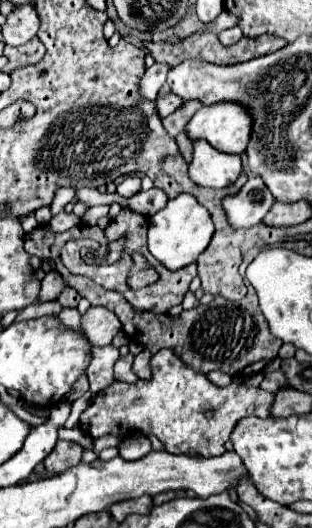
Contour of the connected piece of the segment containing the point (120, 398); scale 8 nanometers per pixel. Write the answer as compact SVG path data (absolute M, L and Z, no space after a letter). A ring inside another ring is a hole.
M159 350L151 356L151 378L137 380L135 384L113 382L103 392L99 392L89 408L81 414L81 428L93 438L113 434L125 438L129 434L153 434L171 454L201 454L219 456L225 452L225 442L237 420L245 416L267 418L273 404L273 394L257 390L245 384L229 384L227 388L217 388L207 380L205 374L195 372L185 366L173 350ZM205 410L217 410L213 418L205 416Z

